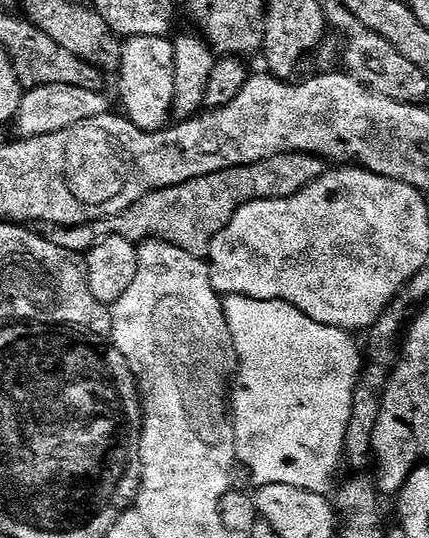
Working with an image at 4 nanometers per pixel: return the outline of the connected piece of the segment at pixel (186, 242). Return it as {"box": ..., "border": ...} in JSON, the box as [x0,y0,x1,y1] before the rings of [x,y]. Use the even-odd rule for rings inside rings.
{"box":[45,154,324,259],"border":[[[278,154],[269,160],[229,168],[225,172],[200,173],[197,180],[146,194],[117,216],[104,218],[102,222],[88,222],[86,226],[51,228],[45,236],[53,244],[76,252],[90,247],[104,236],[114,235],[136,244],[158,240],[206,259],[211,253],[213,240],[245,203],[257,202],[260,198],[288,198],[313,184],[324,173],[324,159],[313,154]]]}

